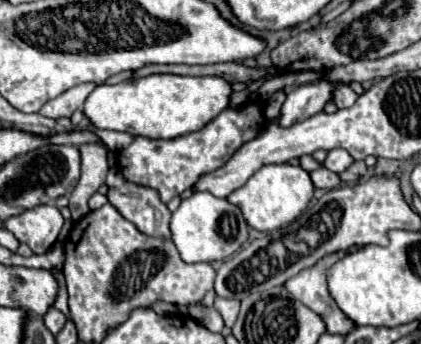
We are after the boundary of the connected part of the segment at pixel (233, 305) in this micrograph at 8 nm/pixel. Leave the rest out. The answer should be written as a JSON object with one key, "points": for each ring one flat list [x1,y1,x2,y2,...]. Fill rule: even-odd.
{"points":[[215,298,215,308,221,312,223,320,225,320,225,326,233,326,233,322,237,320,237,314,239,314,239,306,241,302,239,300,229,300,229,298]]}

